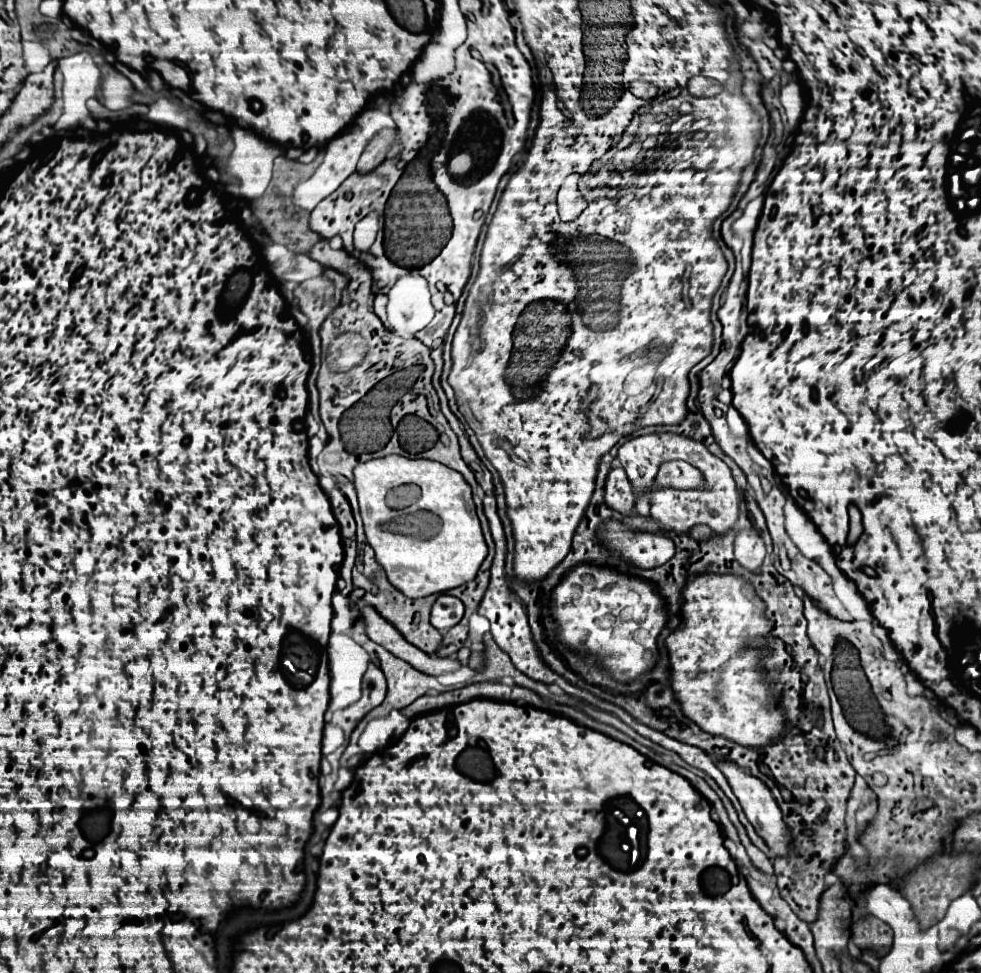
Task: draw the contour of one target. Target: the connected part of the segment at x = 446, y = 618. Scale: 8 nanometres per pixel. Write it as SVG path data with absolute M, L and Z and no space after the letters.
M440 594L432 606L430 622L434 628L444 632L450 626L456 626L462 620L462 614L464 614L464 606L458 598L454 598L450 594Z

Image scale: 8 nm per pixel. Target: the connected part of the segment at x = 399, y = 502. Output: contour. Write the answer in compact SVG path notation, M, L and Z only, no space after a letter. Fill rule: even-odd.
M384 456L358 464L354 468L354 486L360 500L360 514L364 520L368 544L374 548L376 560L386 570L386 576L394 588L404 592L408 598L422 598L458 588L476 578L482 562L488 556L488 546L476 516L470 484L462 478L462 474L426 458ZM420 510L432 512L434 520L412 520L412 516L420 514Z

